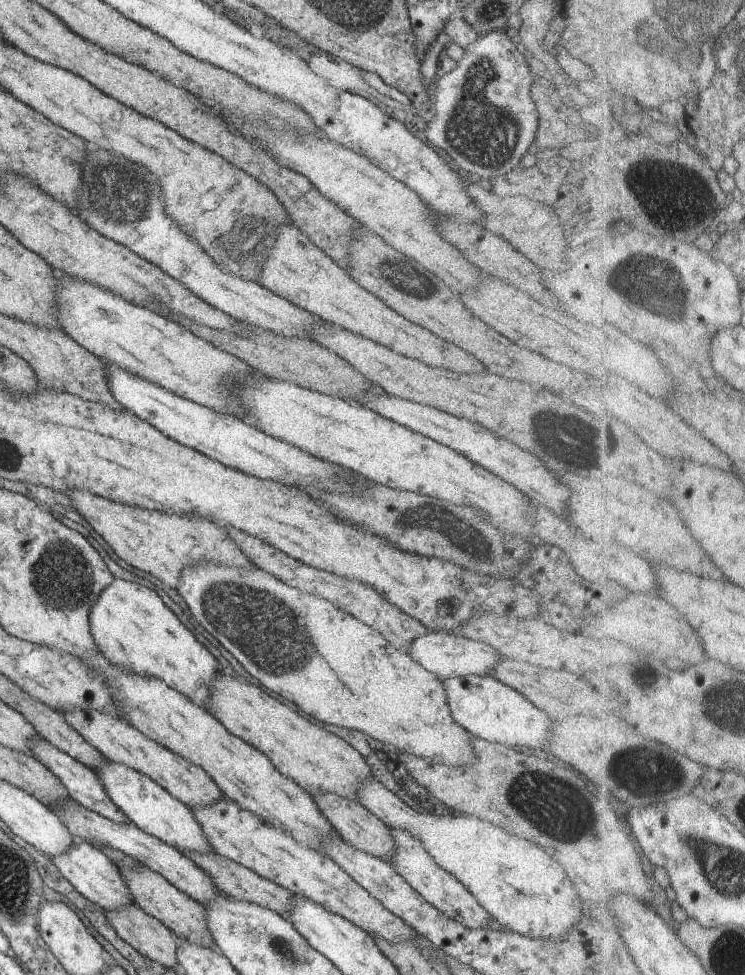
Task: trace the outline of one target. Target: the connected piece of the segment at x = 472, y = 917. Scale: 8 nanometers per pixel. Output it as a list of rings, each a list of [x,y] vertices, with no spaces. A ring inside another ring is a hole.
[[[390,829],[392,838],[397,843],[397,855],[392,858],[390,865],[397,873],[412,885],[412,888],[419,892],[432,906],[436,907],[442,914],[464,924],[466,928],[485,928],[496,926],[494,920],[478,902],[476,898],[462,886],[460,880],[456,880],[450,872],[442,870],[434,858],[426,852],[426,848],[422,846],[422,842],[418,838],[414,838],[408,832],[398,829]]]

